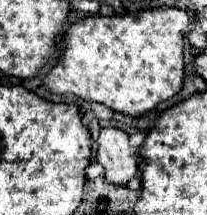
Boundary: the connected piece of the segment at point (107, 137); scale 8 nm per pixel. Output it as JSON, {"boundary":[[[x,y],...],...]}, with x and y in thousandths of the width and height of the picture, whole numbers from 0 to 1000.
{"boundary":[[[512,591],[473,637],[473,758],[502,777],[502,814],[551,860],[609,860],[676,805],[667,730],[628,702],[618,628],[589,600]]]}

